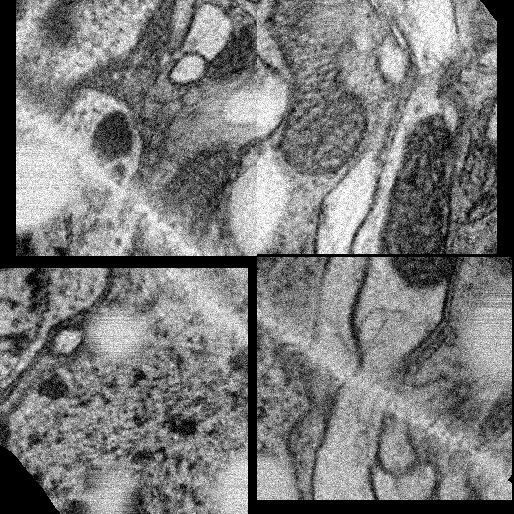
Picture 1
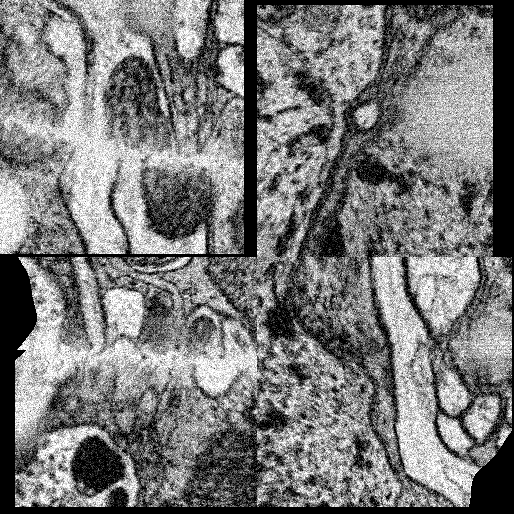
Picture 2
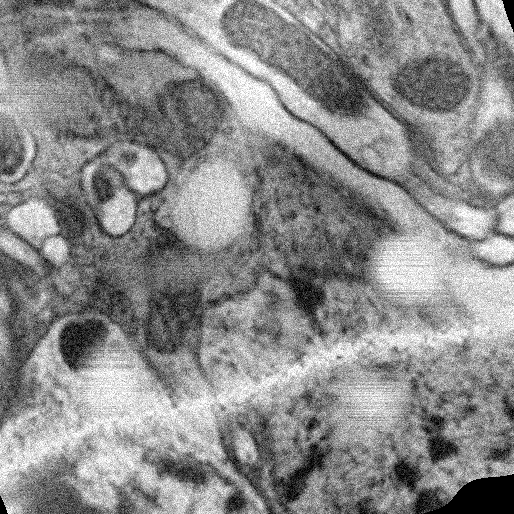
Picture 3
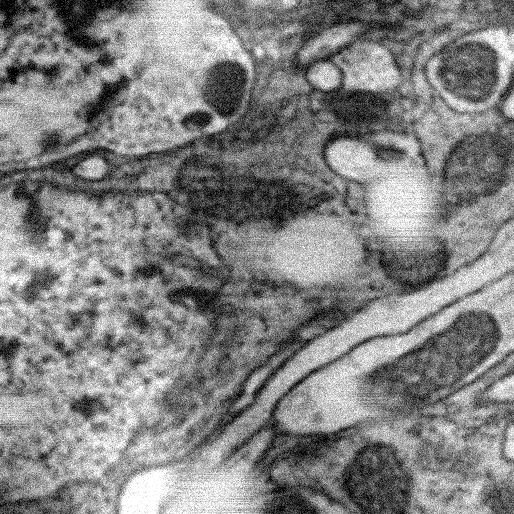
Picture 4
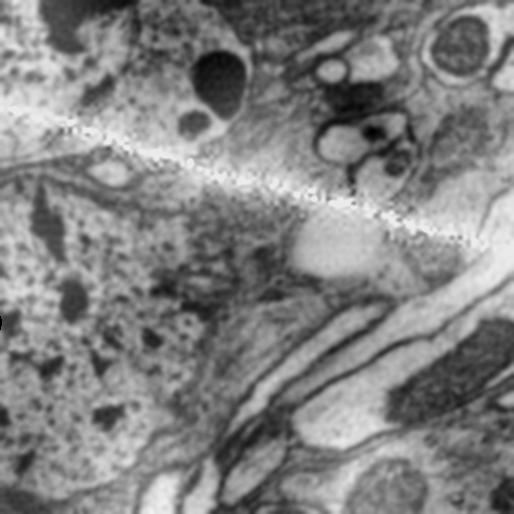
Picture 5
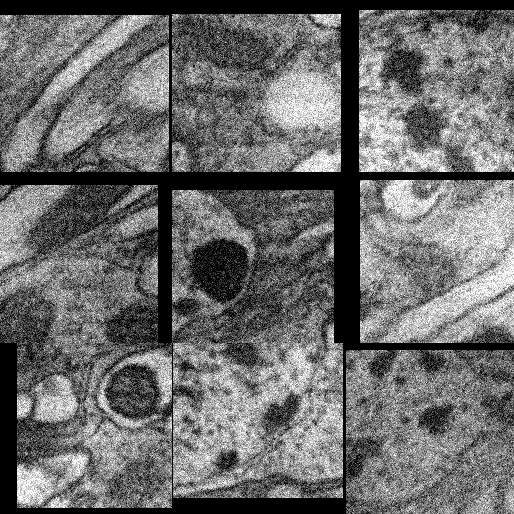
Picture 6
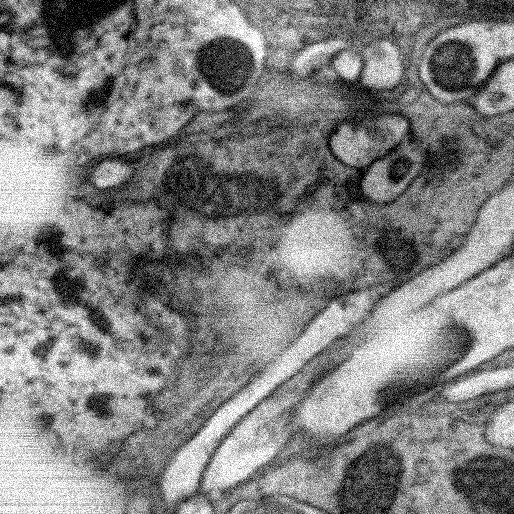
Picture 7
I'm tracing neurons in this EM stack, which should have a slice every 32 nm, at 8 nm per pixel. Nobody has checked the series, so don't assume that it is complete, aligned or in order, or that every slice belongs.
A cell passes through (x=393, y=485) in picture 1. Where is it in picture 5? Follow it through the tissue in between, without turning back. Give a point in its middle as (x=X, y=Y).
(x=200, y=502)

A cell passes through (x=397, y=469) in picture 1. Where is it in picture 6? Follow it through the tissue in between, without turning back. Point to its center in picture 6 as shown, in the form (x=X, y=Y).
(x=88, y=110)

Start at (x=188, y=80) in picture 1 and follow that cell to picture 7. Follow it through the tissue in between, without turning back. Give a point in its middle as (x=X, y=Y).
(x=349, y=65)

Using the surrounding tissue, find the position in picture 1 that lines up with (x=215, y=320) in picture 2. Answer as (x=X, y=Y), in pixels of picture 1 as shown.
(x=260, y=71)

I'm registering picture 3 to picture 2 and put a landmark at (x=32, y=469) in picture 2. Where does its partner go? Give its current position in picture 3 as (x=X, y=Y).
(x=42, y=395)

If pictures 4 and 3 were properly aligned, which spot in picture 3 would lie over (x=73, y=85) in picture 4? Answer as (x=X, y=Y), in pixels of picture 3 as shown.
(x=174, y=506)

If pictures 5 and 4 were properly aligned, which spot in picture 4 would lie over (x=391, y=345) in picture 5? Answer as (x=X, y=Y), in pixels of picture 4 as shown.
(x=365, y=339)

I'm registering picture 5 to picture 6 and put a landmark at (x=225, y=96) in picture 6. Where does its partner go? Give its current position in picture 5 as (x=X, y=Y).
(x=249, y=258)

